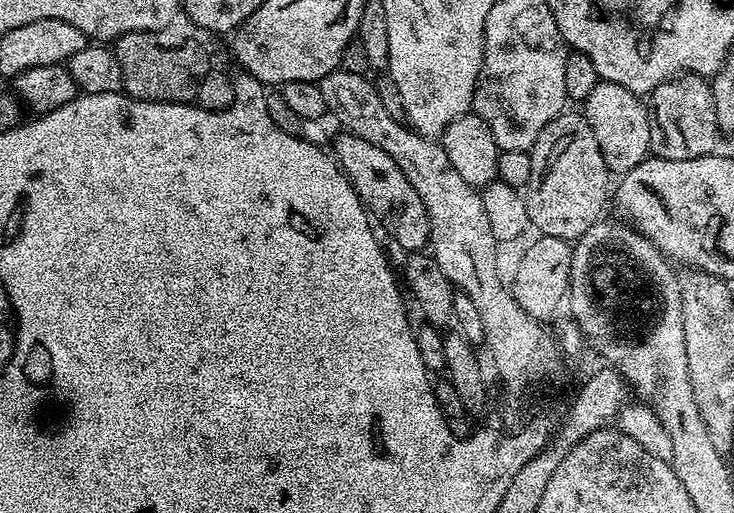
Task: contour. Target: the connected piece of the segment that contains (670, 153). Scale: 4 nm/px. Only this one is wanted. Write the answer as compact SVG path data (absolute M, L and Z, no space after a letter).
M685 74L658 85L650 94L650 116L658 133L652 138L651 155L685 160L710 156L717 151L714 98L711 83L705 77Z

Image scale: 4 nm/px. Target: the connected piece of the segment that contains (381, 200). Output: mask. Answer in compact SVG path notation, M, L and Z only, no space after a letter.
M340 135L344 136L336 140L334 159L360 195L360 203L371 213L377 225L380 223L382 227L388 228L389 234L405 248L405 253L421 251L429 243L432 231L426 206L422 206L422 198L418 198L418 190L406 182L406 174L398 170L394 158L390 158L386 150L374 146L374 142L363 140L361 136Z

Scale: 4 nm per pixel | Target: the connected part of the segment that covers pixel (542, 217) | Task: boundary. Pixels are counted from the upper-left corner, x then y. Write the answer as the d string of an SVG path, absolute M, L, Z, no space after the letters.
M565 110L555 116L538 134L534 146L530 150L530 182L526 189L528 202L528 223L541 236L553 236L569 242L579 240L590 226L594 226L605 215L604 203L610 200L610 173L602 150L598 146L598 138L594 138L594 130L584 121L579 111Z

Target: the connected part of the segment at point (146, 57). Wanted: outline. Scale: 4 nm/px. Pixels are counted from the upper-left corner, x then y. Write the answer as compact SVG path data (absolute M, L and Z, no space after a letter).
M175 31L131 32L114 42L122 70L123 91L135 100L159 104L187 104L195 101L202 78L210 71L208 52L192 36L175 36Z

